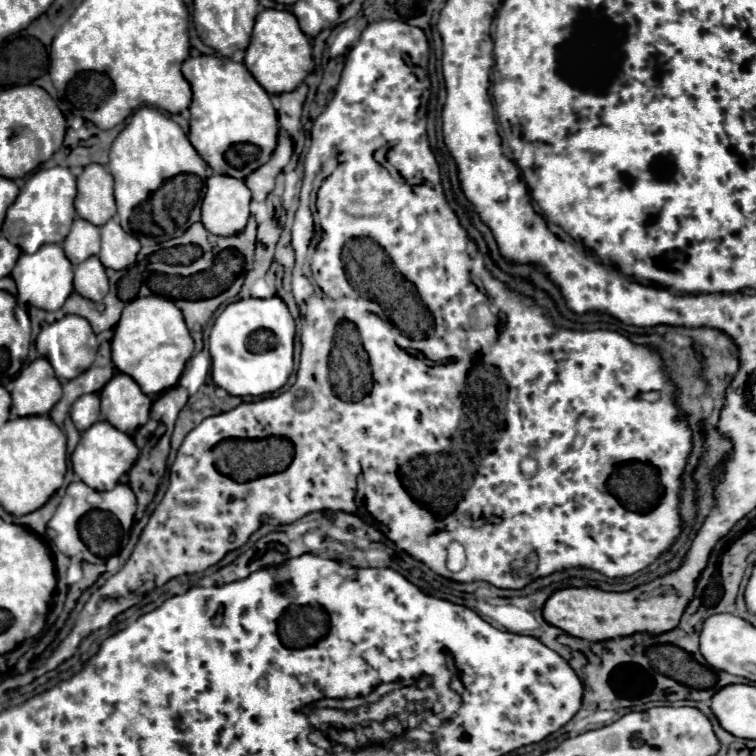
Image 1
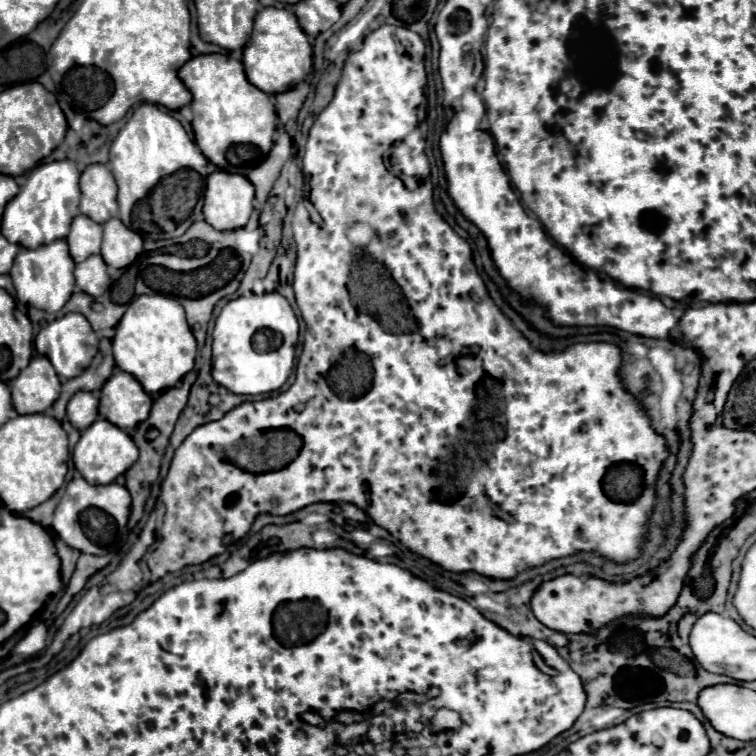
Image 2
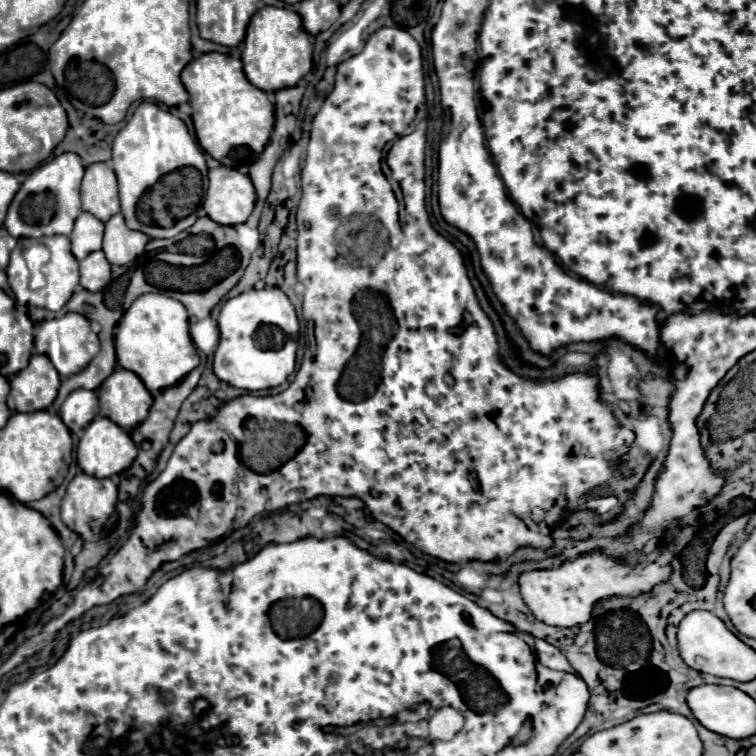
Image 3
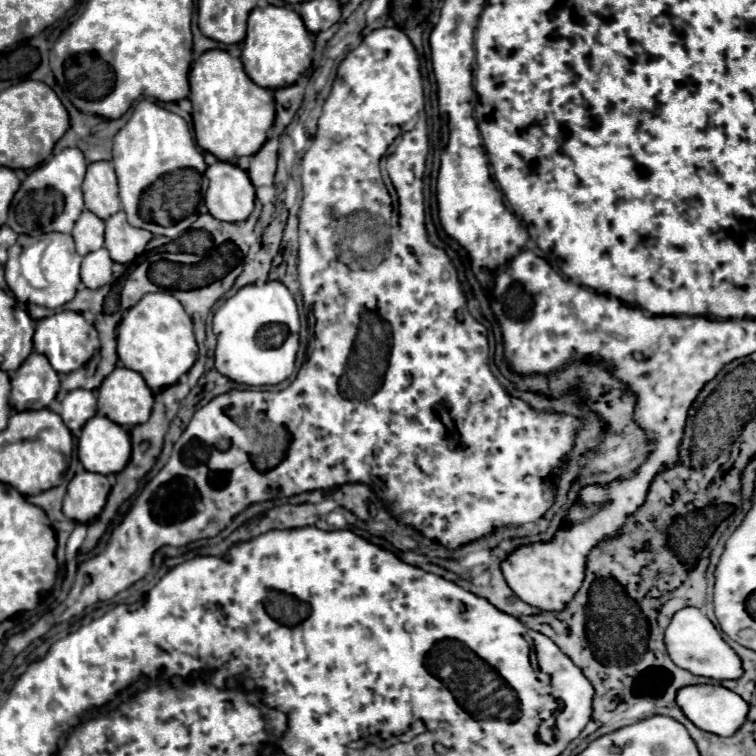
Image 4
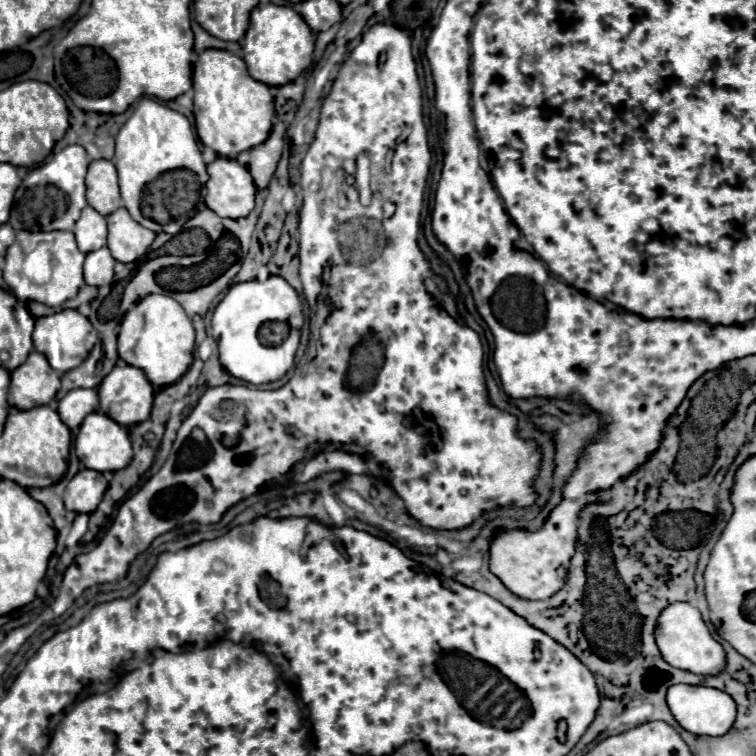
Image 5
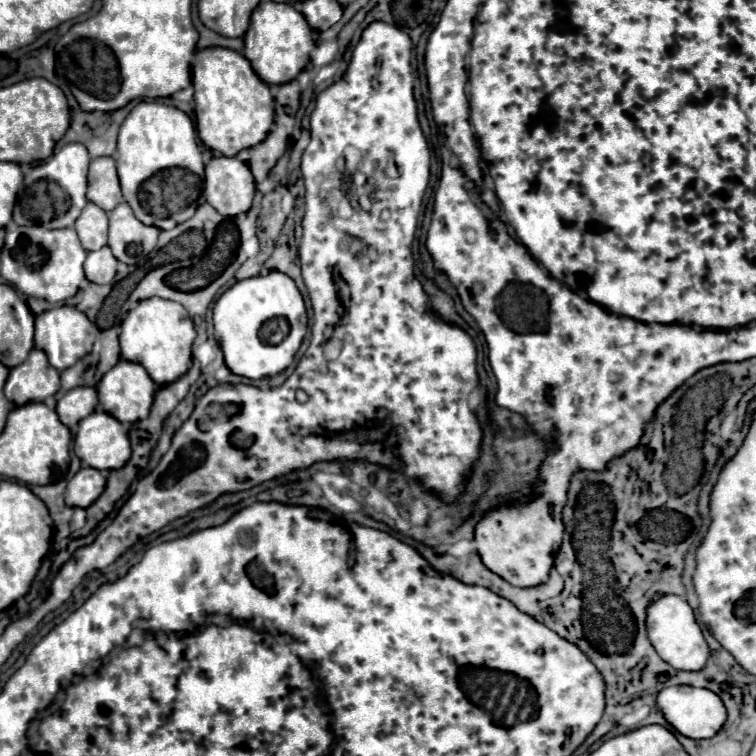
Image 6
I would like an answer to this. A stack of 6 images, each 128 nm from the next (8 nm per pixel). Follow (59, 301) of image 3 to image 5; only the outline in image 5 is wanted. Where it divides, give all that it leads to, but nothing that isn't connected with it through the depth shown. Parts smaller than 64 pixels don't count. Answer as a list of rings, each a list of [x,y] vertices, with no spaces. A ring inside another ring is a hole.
[[[26,232],[28,239],[24,242],[16,240],[6,254],[4,266],[4,280],[10,286],[12,294],[18,300],[36,301],[46,306],[62,306],[66,300],[74,298],[80,288],[85,285],[83,278],[83,264],[86,255],[76,246],[72,232]]]

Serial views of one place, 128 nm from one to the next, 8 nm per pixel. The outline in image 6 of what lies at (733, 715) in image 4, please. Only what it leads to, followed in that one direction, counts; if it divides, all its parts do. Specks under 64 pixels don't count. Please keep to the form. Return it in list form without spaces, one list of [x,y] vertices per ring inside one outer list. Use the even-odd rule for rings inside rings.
[[[668,686],[658,694],[658,708],[662,710],[664,718],[682,734],[694,740],[712,738],[726,722],[726,706],[718,694],[706,688],[694,686]]]

